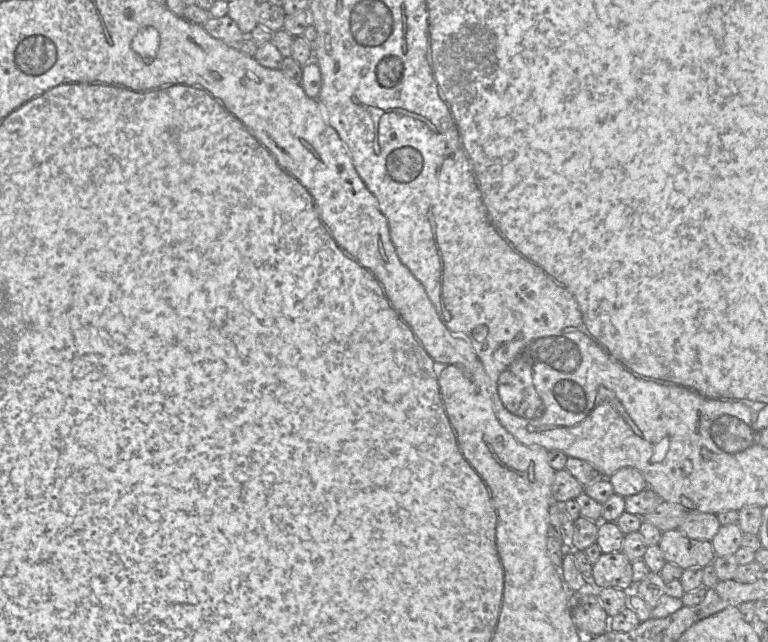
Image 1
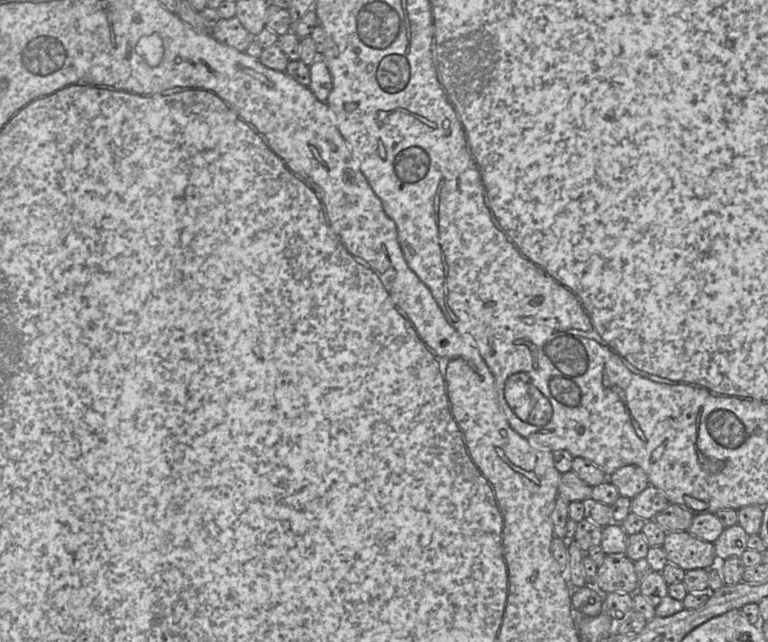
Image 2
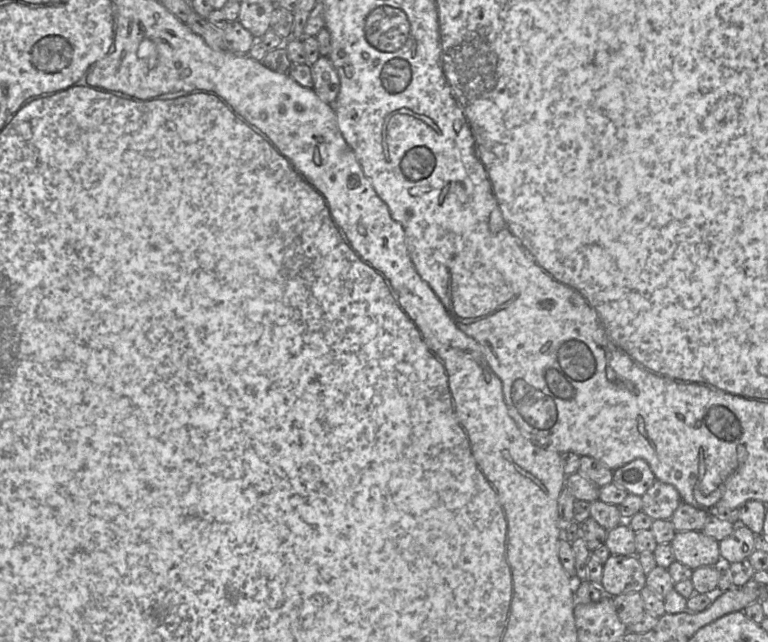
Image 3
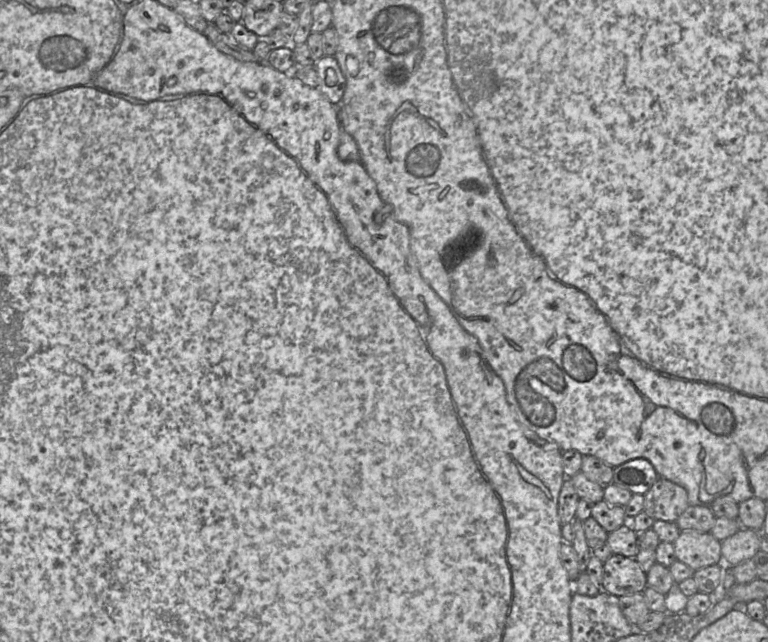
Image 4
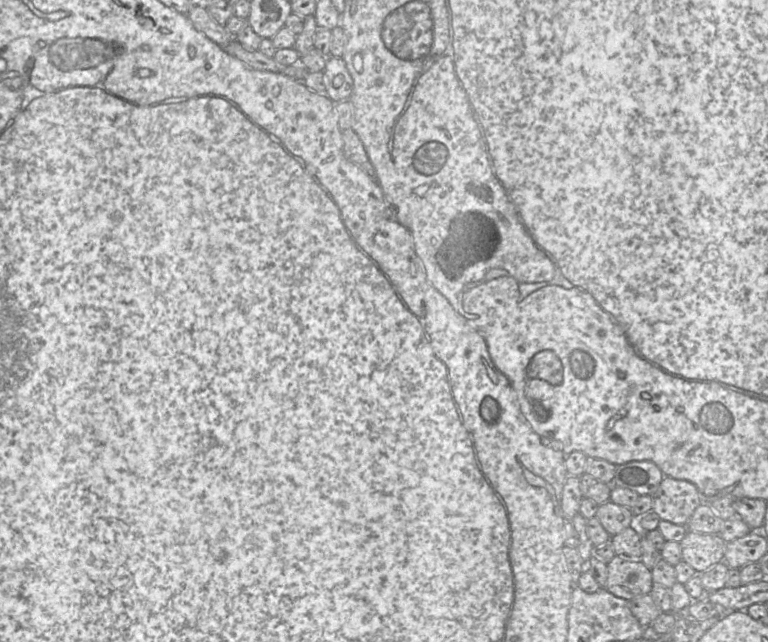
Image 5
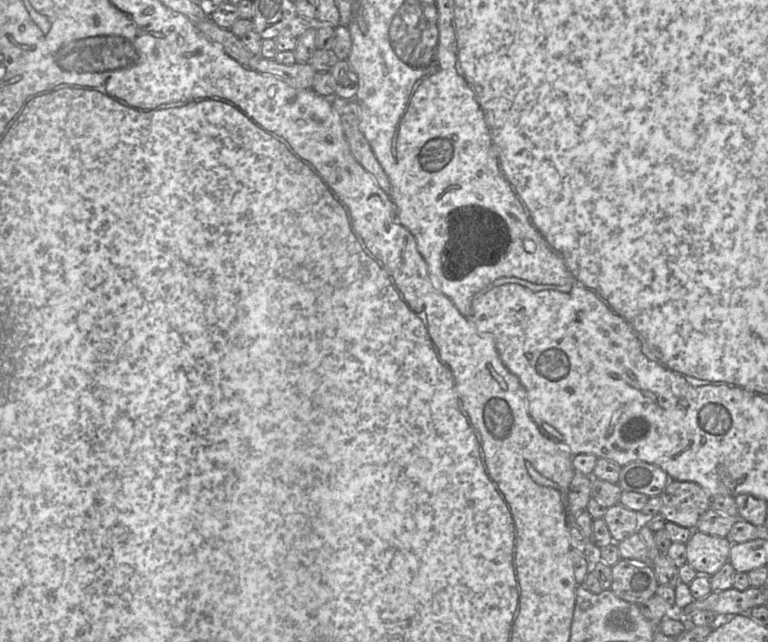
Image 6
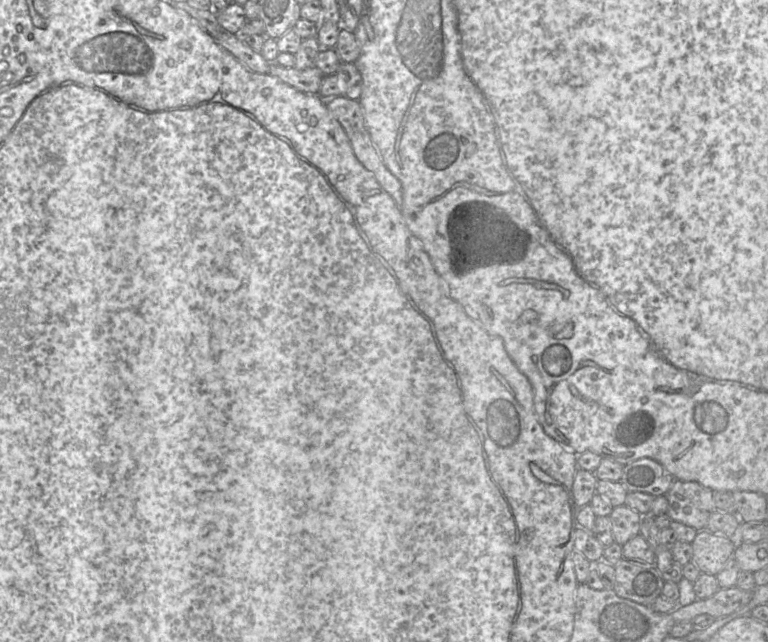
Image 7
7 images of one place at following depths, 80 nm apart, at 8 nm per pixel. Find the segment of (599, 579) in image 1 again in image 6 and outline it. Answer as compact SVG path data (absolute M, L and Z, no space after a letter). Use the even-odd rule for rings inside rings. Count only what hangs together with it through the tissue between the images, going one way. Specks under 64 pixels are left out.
M620 559L612 566L609 589L625 601L642 604L656 594L658 586L652 564Z

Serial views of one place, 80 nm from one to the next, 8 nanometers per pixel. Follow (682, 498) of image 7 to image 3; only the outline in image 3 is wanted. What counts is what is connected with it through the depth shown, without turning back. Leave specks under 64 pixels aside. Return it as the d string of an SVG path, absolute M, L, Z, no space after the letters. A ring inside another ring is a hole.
M655 480L641 496L642 512L654 520L669 520L682 503L678 491L670 484Z

